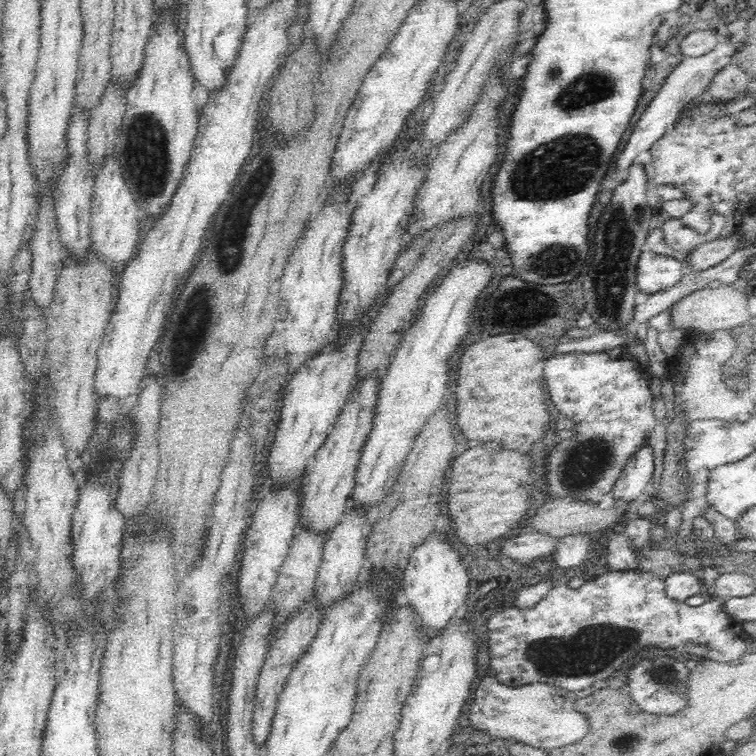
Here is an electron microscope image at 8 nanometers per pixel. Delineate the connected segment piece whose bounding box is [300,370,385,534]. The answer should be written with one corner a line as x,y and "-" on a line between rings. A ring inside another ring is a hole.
385,370
376,371
364,376
362,382
356,382
350,388
346,404
343,404
342,410
332,423
326,440
310,458
311,462
307,467
307,476
304,480
302,502
300,502
300,515
304,517
305,522
300,525
300,528
311,528
328,534
332,528
336,528
341,512
347,507
356,486
356,472
362,458
362,450
374,428
376,406
378,406
381,383
385,376

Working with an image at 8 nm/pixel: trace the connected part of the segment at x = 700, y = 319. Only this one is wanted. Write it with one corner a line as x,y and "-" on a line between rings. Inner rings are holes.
722,285
720,288
705,287
695,290
672,306
673,322
676,327
686,330
698,330
704,333
716,332
739,327
744,331
752,321
749,310
749,297
746,291
736,290
732,285

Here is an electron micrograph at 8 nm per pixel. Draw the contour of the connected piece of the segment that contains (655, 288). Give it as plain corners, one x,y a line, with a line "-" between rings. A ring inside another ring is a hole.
645,249
638,262
637,288
647,295
656,294
679,284
687,272
679,260

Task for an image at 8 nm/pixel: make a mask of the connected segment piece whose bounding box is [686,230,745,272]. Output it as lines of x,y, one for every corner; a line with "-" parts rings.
738,230
736,233
730,233
726,238
702,244
695,252
686,254
688,260
691,260
691,266
695,268
694,272
702,272
718,266
730,257
740,246
745,238
744,231

